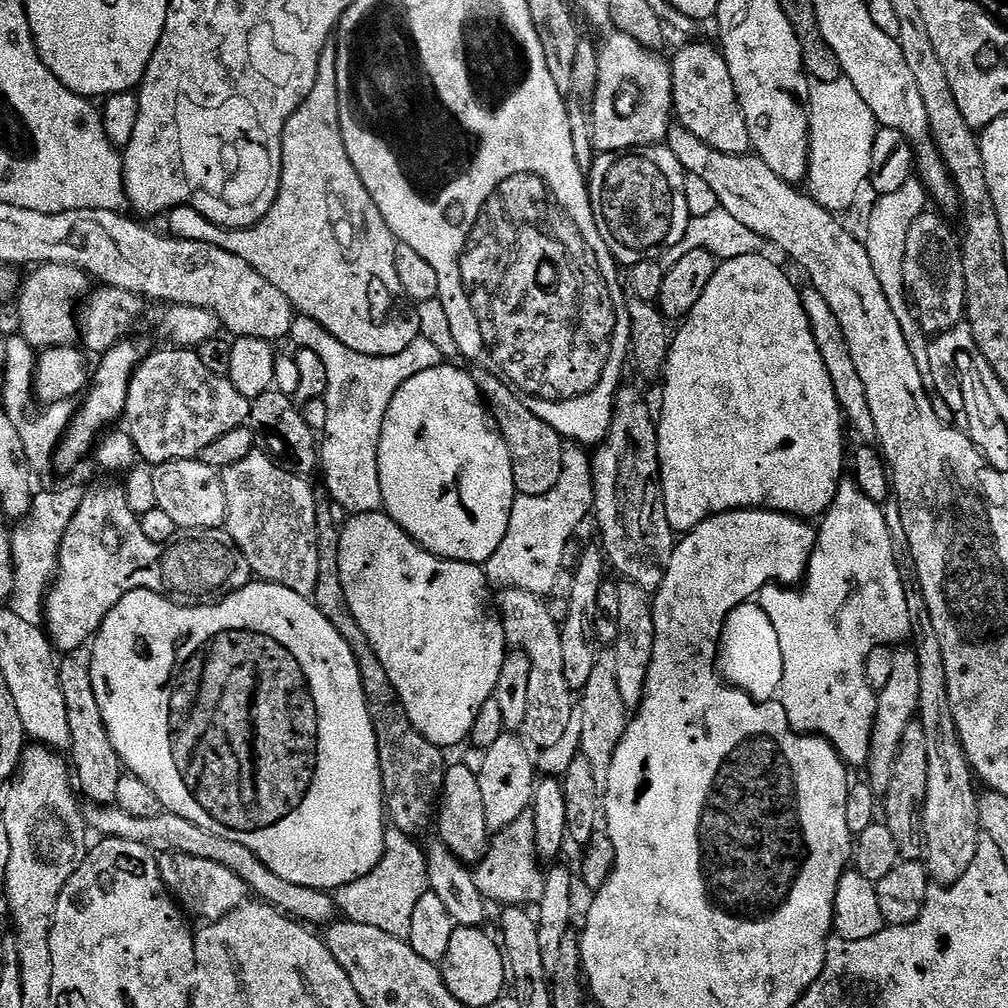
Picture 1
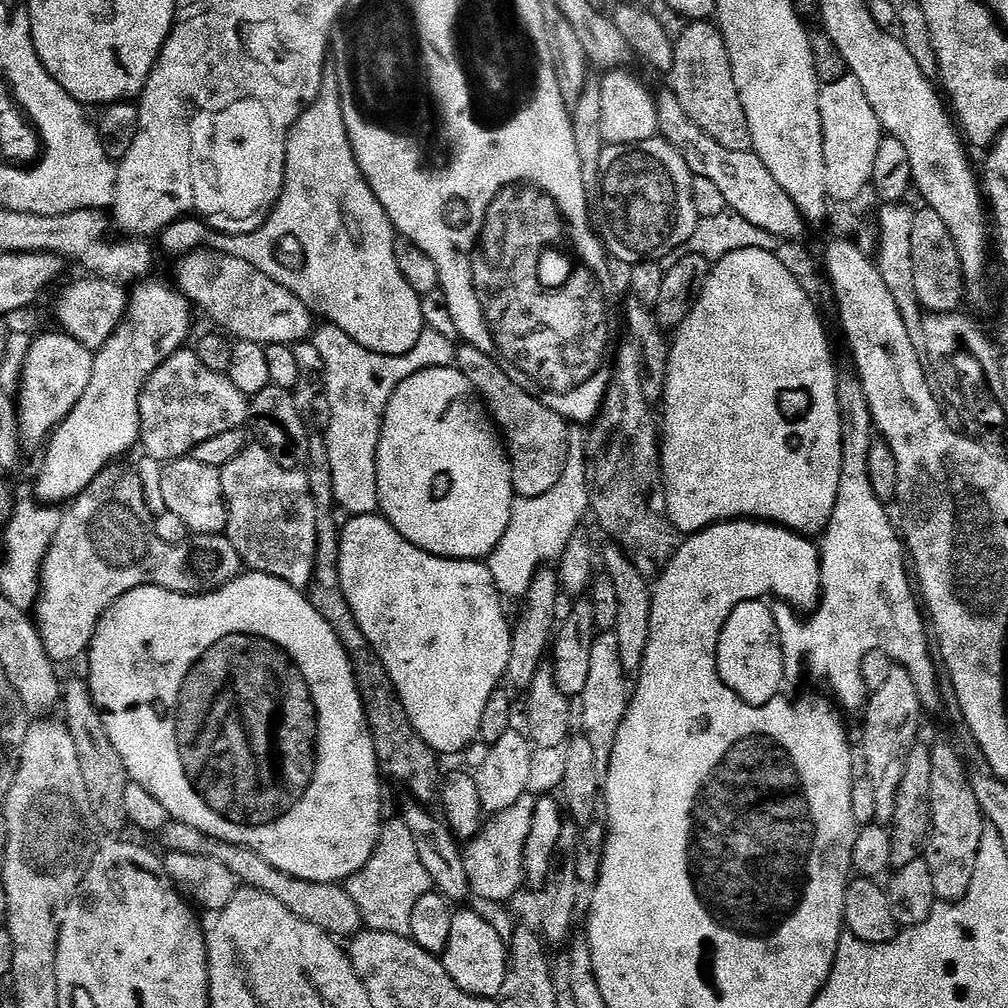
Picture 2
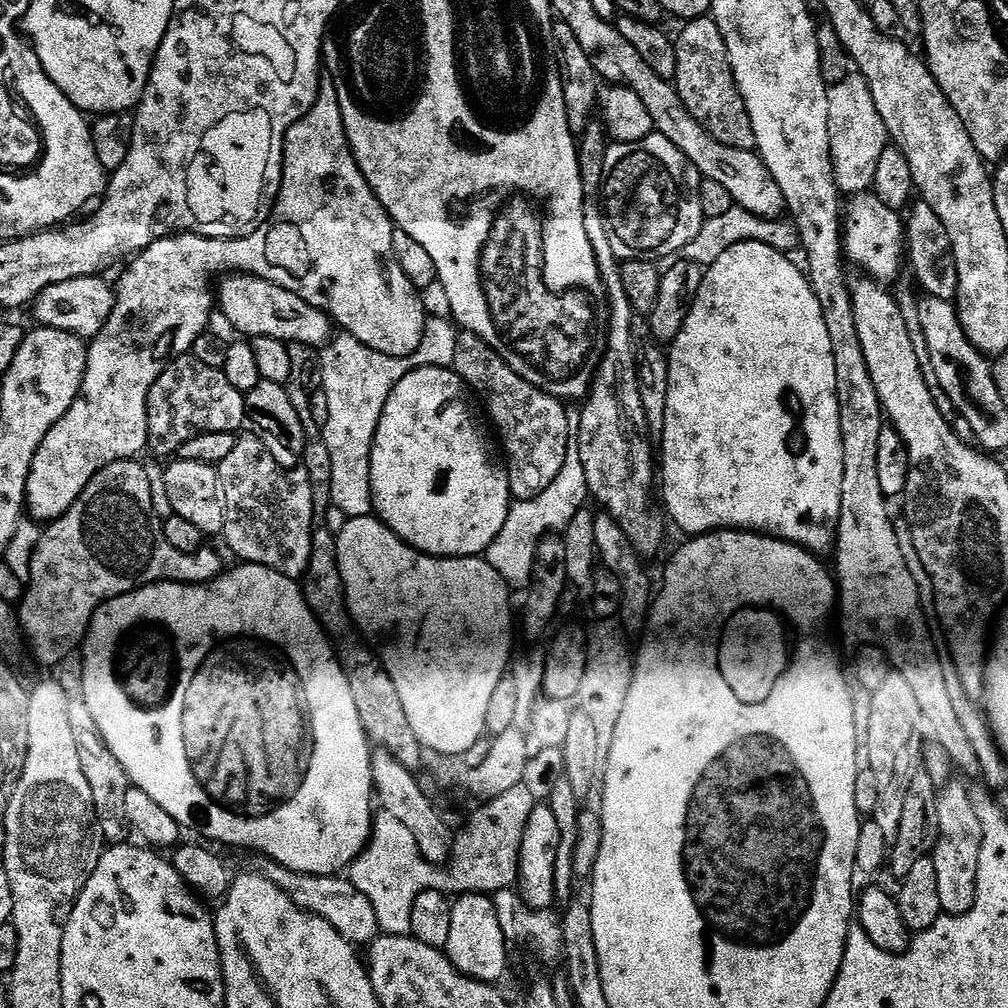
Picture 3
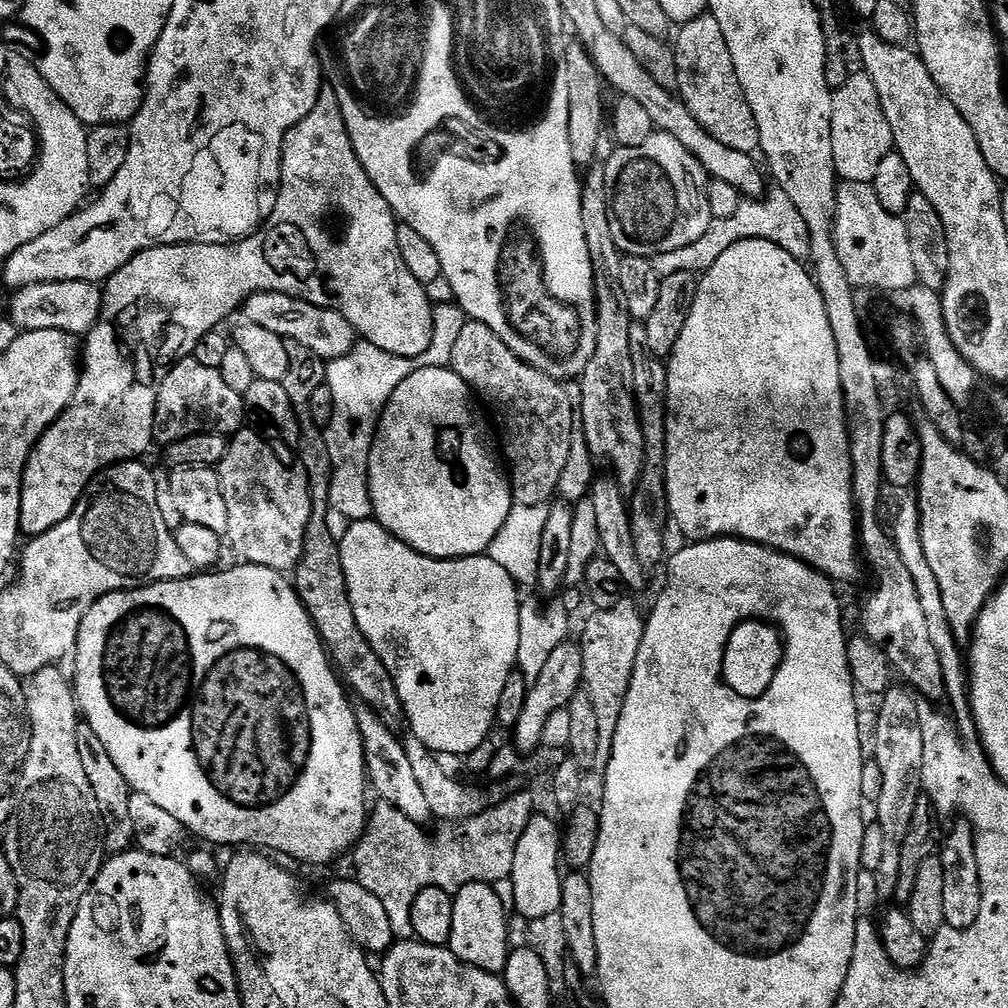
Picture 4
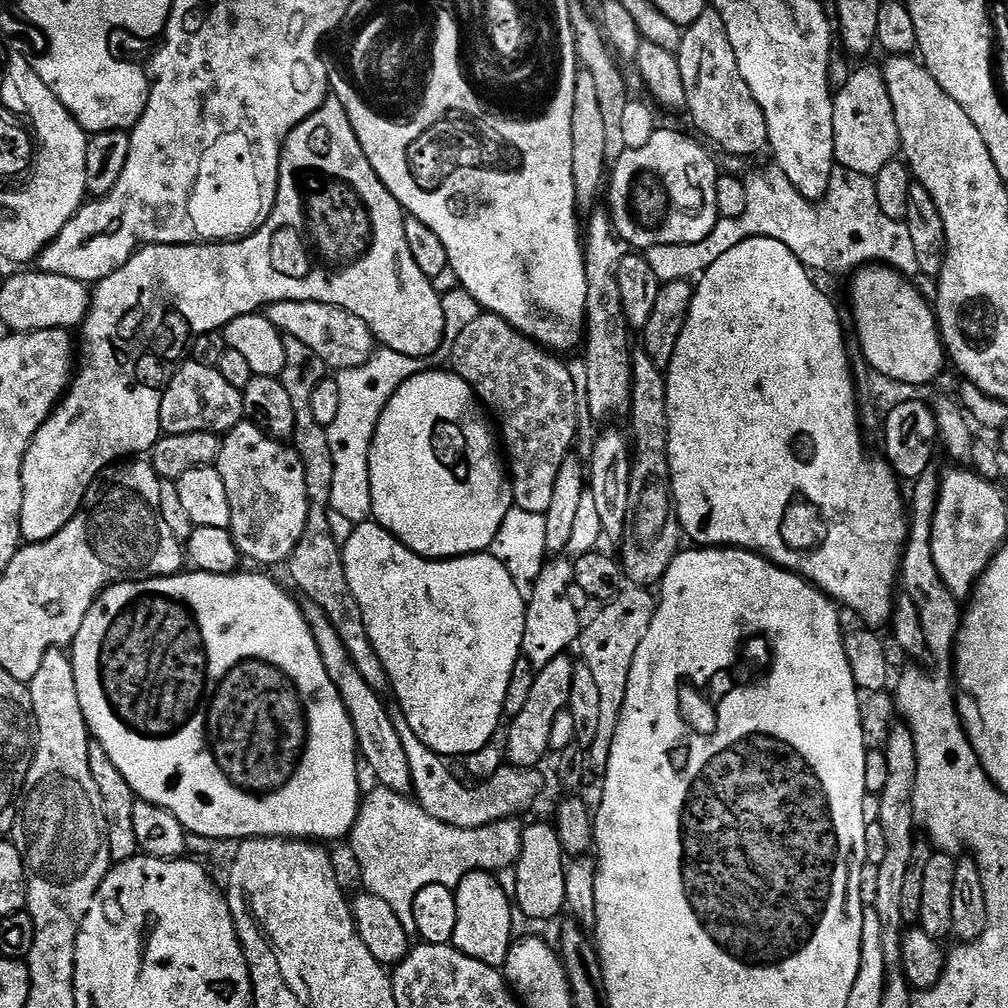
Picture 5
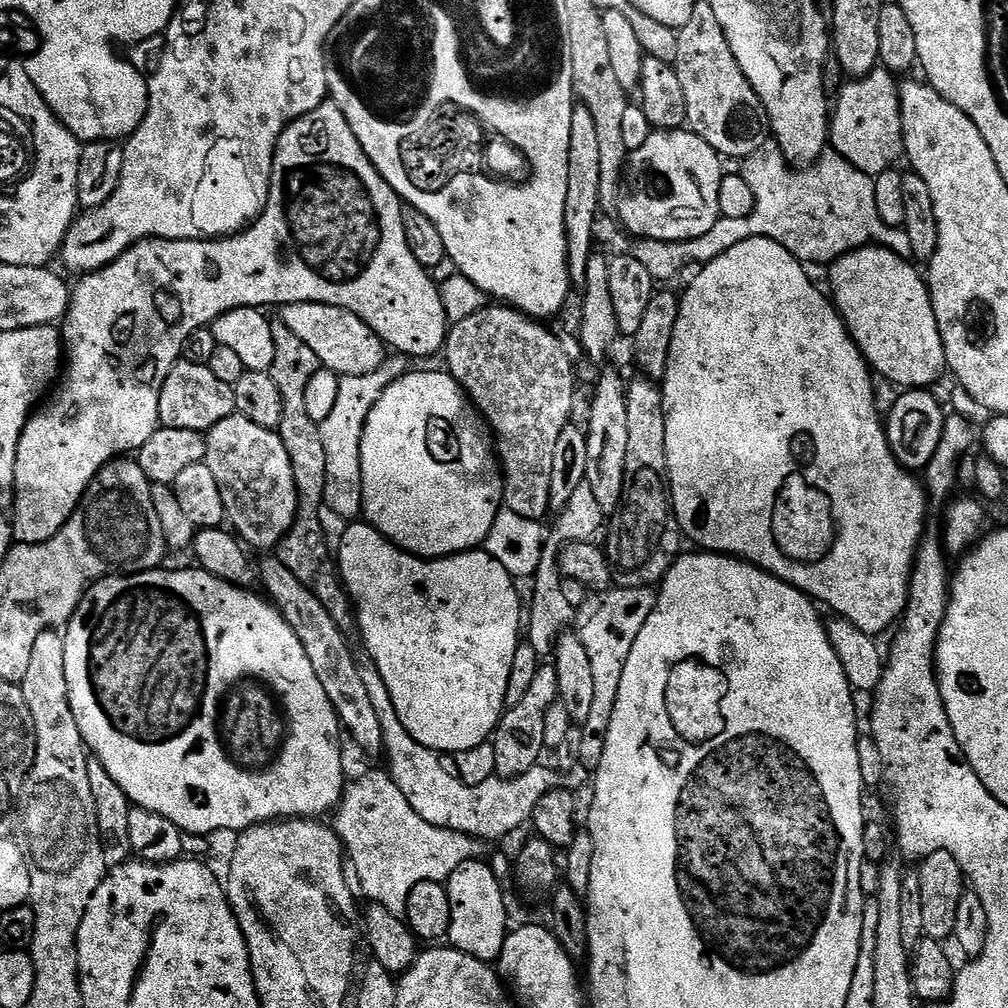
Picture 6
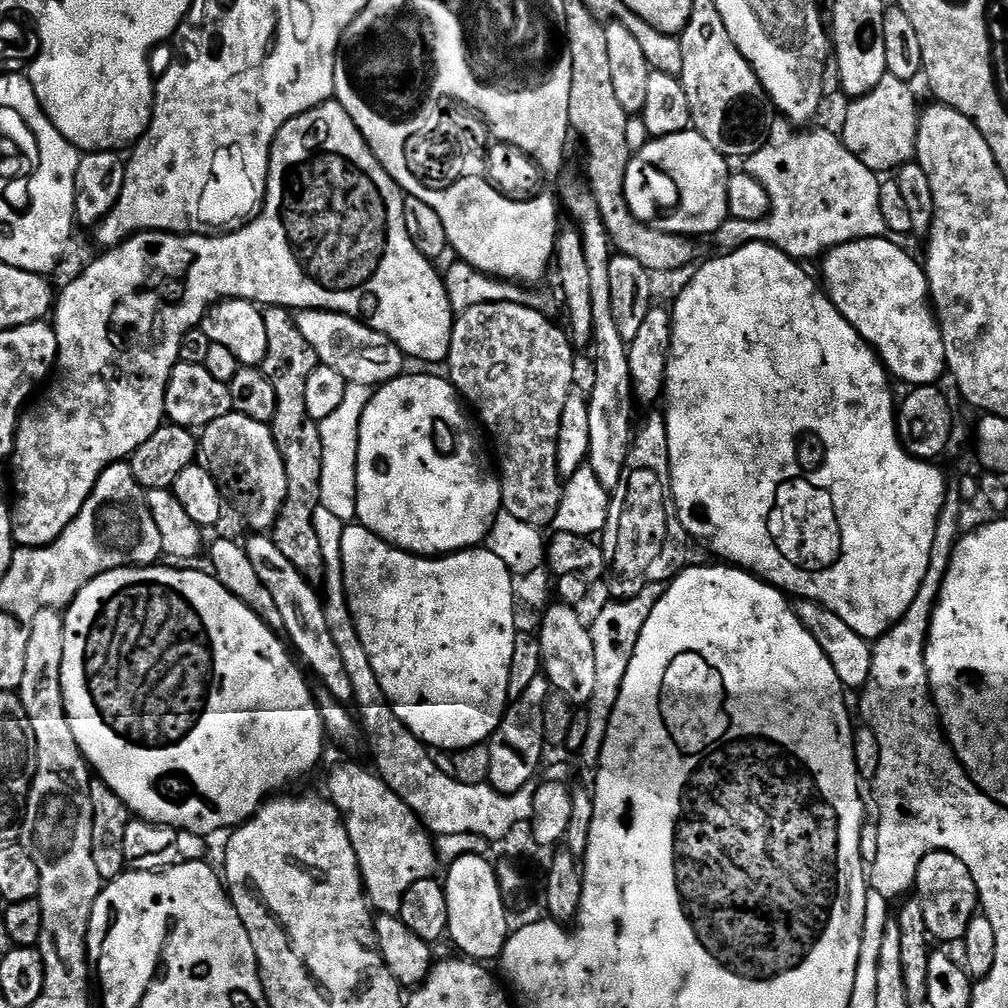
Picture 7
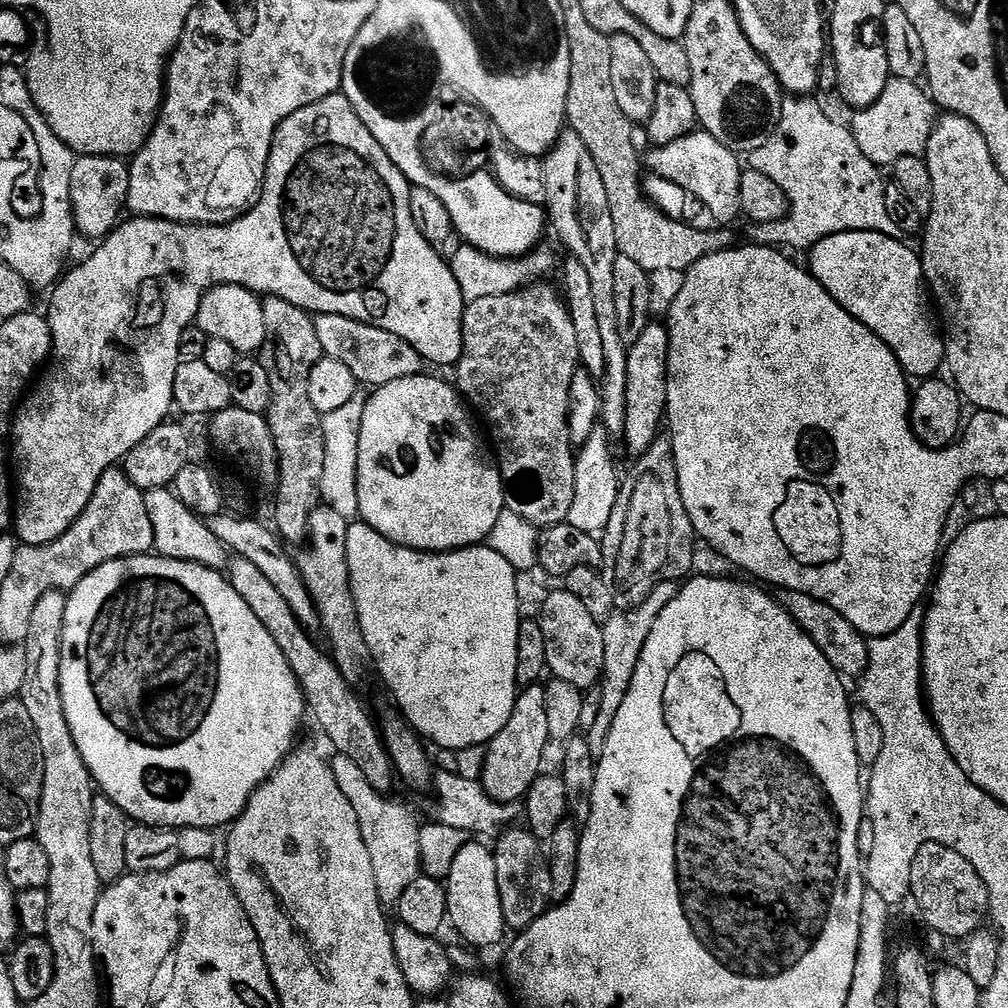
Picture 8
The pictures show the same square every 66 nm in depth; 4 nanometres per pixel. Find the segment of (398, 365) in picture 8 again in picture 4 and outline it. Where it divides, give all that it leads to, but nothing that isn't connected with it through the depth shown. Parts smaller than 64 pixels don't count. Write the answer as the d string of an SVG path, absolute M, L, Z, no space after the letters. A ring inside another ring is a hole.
M256 292L244 301L243 312L243 319L247 323L260 326L262 330L270 330L270 334L278 334L285 342L301 344L324 362L342 358L354 347L352 328L337 312L308 304L296 296L287 296L281 292Z

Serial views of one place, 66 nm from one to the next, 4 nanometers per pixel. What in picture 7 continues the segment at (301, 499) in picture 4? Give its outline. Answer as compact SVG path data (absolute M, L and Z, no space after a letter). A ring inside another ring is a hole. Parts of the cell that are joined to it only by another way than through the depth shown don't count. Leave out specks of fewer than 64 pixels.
M227 412L222 414L222 418L214 418L214 422L210 422L205 428L199 433L199 459L202 461L203 467L207 468L209 474L214 478L214 482L222 490L222 495L229 505L232 504L236 507L236 512L245 520L246 523L252 527L251 531L256 534L264 534L269 530L275 528L276 520L280 516L282 506L286 502L286 462L282 462L282 454L278 450L278 442L274 442L274 434L272 433L271 427L262 422L256 422L254 418L246 418L246 414L241 412Z

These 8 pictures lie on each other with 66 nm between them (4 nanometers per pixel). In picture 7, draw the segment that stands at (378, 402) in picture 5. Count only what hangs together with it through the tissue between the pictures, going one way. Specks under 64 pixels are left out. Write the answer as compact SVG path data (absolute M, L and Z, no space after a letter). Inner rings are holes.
M350 384L342 402L330 413L330 418L319 421L322 438L322 482L320 483L320 507L346 522L356 520L358 498L358 434L362 426L362 414L370 402L373 389L367 384Z

